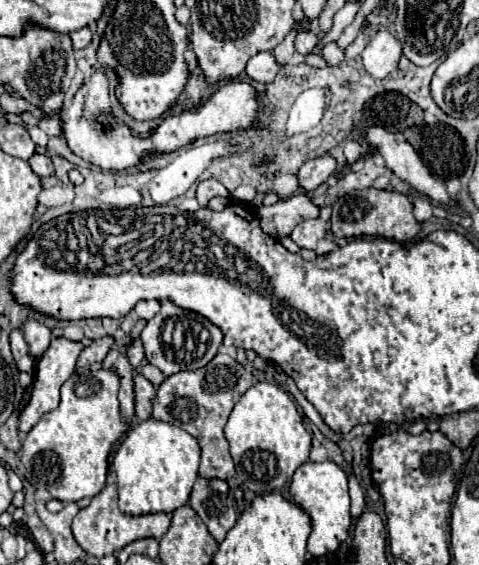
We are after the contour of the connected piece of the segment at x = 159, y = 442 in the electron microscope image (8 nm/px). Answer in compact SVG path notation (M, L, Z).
M151 418L135 424L119 444L113 458L119 486L119 508L125 514L139 516L173 512L179 506L185 506L193 484L199 478L199 456L199 442L177 426Z

